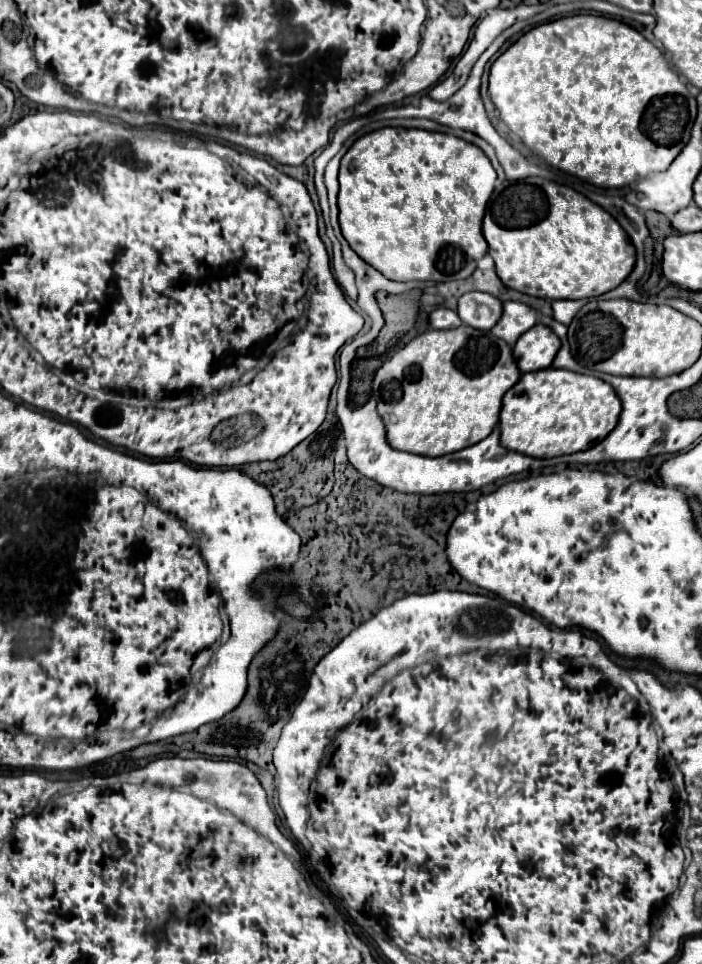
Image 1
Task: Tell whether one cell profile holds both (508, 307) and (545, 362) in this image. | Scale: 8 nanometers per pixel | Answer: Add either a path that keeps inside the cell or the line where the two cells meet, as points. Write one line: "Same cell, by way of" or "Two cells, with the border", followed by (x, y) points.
Two cells, with the border (512, 347), (517, 343), (517, 340), (523, 334), (525, 334), (525, 332), (527, 332), (527, 330), (530, 330), (533, 326), (536, 326), (539, 322)

